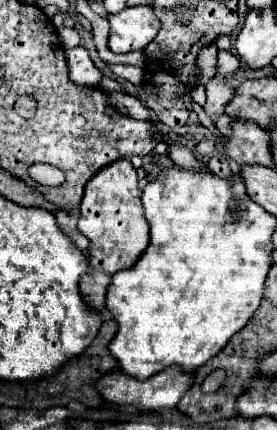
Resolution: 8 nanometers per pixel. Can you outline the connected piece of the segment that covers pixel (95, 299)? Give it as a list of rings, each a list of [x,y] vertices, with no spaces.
[[[118,159],[106,167],[102,167],[84,189],[84,197],[80,203],[80,221],[78,221],[80,233],[84,233],[90,243],[90,265],[94,271],[100,273],[88,273],[82,277],[82,295],[88,301],[88,305],[102,309],[106,299],[106,287],[110,283],[110,277],[114,271],[126,269],[136,263],[140,253],[148,245],[148,223],[142,215],[140,205],[140,189],[138,189],[138,175],[132,167],[130,159]]]

